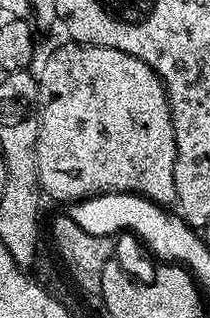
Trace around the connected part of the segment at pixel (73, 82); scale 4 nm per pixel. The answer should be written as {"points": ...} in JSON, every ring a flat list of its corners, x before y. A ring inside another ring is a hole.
{"points":[[66,42,42,64,38,78,38,183,54,200,81,202,99,194,137,194,159,206,175,203,176,138,166,85,140,58,104,46]]}

